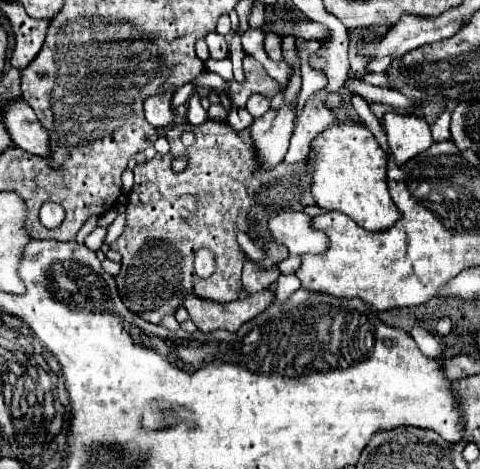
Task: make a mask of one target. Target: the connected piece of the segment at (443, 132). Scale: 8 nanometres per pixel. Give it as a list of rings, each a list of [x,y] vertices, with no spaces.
[[[445,110],[439,116],[439,120],[431,126],[431,132],[433,132],[433,140],[435,142],[443,142],[443,140],[449,140],[451,138],[451,132],[449,132],[449,116],[451,116],[451,112]]]

